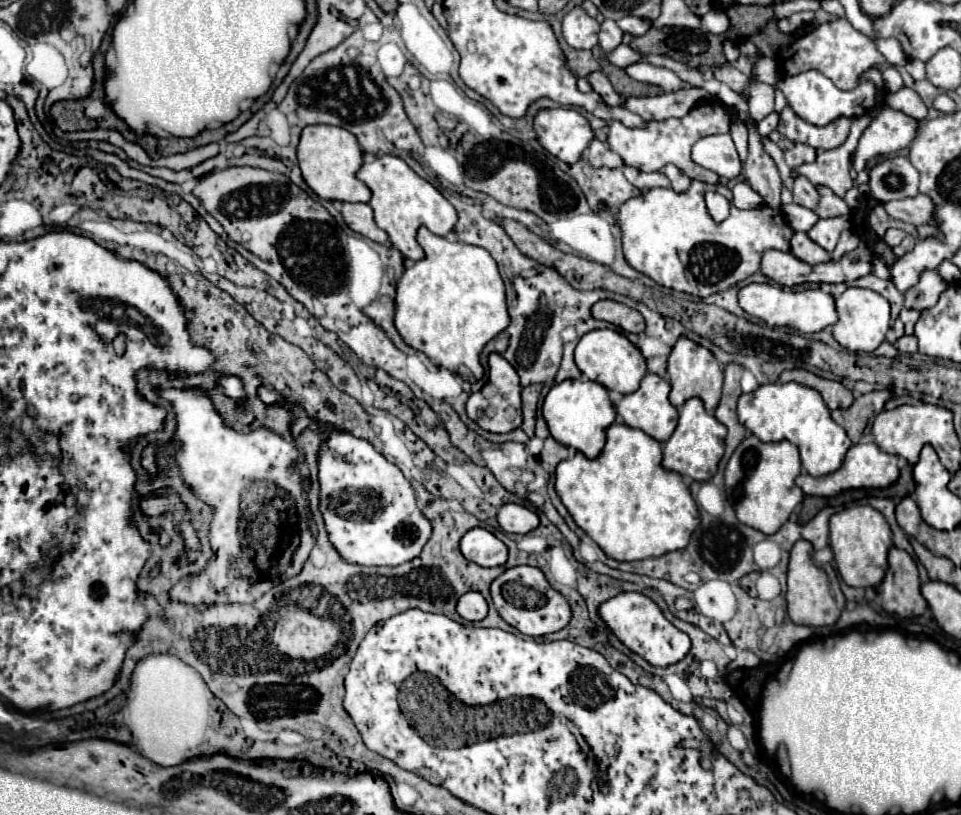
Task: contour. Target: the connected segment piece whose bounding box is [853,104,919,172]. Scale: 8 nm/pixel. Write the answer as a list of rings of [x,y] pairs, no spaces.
[[[883,104],[877,110],[877,118],[873,118],[871,126],[863,132],[859,140],[853,168],[861,172],[871,158],[887,156],[901,148],[907,148],[917,134],[919,134],[919,120]]]

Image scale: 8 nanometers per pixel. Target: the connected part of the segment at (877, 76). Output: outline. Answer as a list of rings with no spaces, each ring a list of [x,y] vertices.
[[[869,68],[867,72],[863,72],[859,80],[863,80],[863,82],[865,82],[865,80],[871,80],[871,82],[875,82],[875,84],[877,84],[877,90],[879,90],[877,98],[879,98],[879,100],[883,98],[883,94],[885,94],[885,90],[883,90],[883,78],[881,78],[881,72],[879,72],[877,68]]]

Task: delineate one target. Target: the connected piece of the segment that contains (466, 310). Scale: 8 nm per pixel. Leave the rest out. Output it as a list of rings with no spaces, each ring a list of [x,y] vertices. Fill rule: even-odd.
[[[425,226],[417,232],[417,242],[425,250],[425,258],[415,262],[413,268],[405,270],[401,280],[397,282],[397,298],[395,298],[395,326],[399,334],[405,338],[409,346],[429,356],[429,360],[441,368],[459,374],[467,382],[477,382],[483,378],[483,366],[479,356],[489,340],[493,340],[499,332],[503,332],[511,318],[507,314],[505,302],[505,284],[499,276],[497,264],[491,254],[479,246],[451,242],[447,238],[435,236]]]

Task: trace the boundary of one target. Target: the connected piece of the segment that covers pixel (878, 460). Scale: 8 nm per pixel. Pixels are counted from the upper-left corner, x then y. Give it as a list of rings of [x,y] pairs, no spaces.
[[[875,442],[853,444],[847,450],[845,460],[843,460],[839,470],[835,470],[827,476],[819,476],[819,478],[813,478],[807,472],[803,472],[803,474],[797,476],[797,486],[809,496],[835,496],[835,494],[839,494],[843,490],[849,490],[849,488],[885,488],[899,478],[897,460],[899,460],[897,456],[883,452]]]

